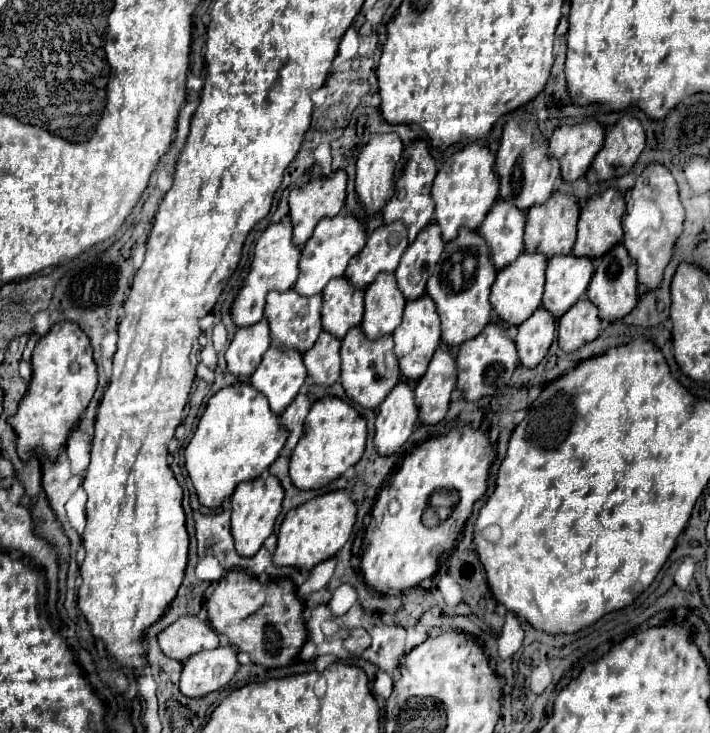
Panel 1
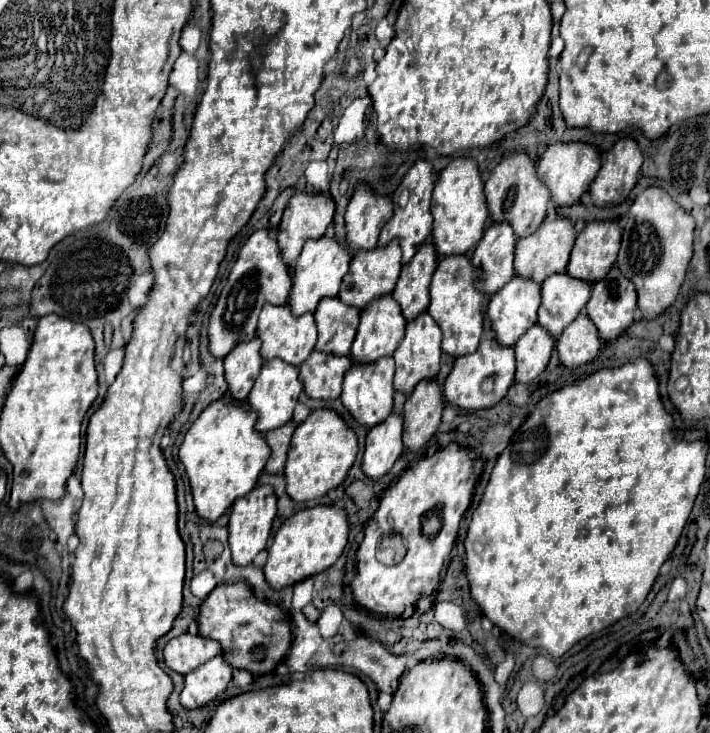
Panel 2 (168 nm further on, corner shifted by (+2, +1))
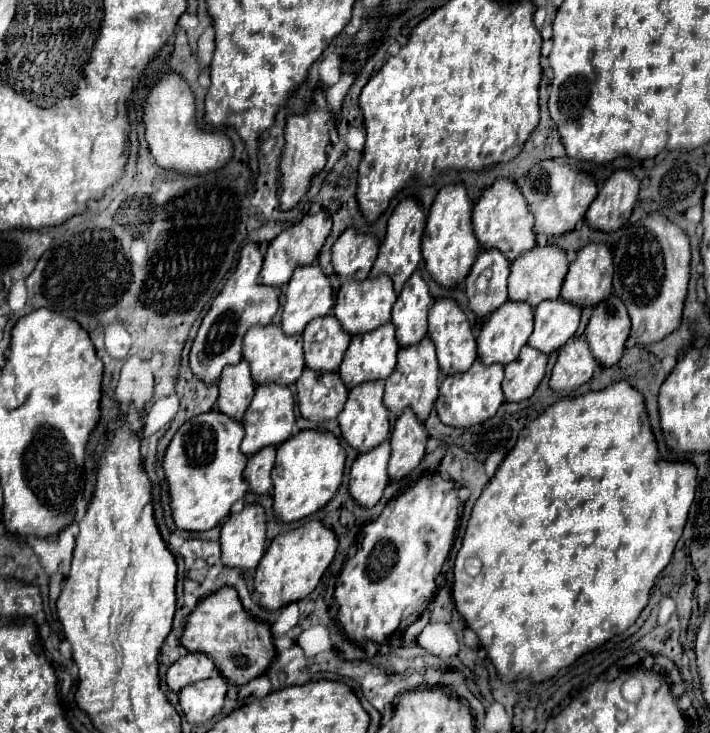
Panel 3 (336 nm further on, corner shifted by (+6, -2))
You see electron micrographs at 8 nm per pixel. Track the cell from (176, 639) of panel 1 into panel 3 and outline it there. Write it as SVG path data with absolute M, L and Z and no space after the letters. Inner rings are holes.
M184 652L180 660L168 668L166 684L170 690L180 692L184 686L190 686L198 680L206 680L212 676L216 676L216 666L212 660L208 660L206 654Z

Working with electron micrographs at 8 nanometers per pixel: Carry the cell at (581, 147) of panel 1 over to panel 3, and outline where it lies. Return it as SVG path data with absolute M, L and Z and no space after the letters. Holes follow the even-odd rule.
M544 160L536 166L532 174L528 174L520 182L520 190L528 202L530 212L534 214L534 234L542 234L548 240L554 236L568 234L576 228L576 224L586 216L592 200L598 194L596 184L584 172L574 172L570 166L562 164L560 160Z

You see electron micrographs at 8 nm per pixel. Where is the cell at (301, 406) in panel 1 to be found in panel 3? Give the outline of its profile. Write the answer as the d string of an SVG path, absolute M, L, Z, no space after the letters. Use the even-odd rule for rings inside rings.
M272 446L260 450L248 460L248 466L244 470L244 480L248 482L250 490L254 494L270 494L272 492L272 478L270 472L274 468L276 450Z

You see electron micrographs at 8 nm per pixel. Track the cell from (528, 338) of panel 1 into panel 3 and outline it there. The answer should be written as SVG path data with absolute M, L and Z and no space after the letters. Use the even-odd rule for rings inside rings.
M524 346L520 350L518 360L506 366L506 376L502 382L506 402L528 400L536 392L540 380L544 378L546 362L548 362L546 354L530 346Z

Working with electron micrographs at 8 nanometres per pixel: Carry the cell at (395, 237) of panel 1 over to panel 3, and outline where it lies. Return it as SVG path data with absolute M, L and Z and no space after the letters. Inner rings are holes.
M388 276L366 278L364 282L344 280L332 312L338 318L338 322L342 324L342 328L350 336L354 336L354 334L362 334L362 332L372 332L372 330L380 328L382 324L388 324L394 302L396 302L396 294L392 288L392 280Z

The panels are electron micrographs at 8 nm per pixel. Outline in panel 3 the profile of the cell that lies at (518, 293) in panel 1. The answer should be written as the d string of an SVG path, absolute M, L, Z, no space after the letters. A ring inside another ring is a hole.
M504 302L492 316L486 318L480 334L478 334L478 358L484 364L510 364L518 358L522 346L526 346L530 334L532 334L532 320L534 320L534 308L528 308L526 302Z

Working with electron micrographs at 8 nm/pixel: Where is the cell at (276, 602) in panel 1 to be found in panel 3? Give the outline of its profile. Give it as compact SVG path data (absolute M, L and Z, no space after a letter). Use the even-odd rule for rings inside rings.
M224 586L198 602L198 606L188 616L180 644L188 652L204 652L216 664L220 674L236 686L244 686L250 680L266 674L276 654L270 626L254 620L244 610L238 592L230 586Z

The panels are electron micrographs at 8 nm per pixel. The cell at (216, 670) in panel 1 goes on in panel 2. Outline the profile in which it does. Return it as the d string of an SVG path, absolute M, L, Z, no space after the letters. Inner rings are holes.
M212 657L212 661L206 661L206 665L200 665L198 669L192 669L192 673L184 675L184 691L180 695L182 707L198 709L206 705L226 691L230 679L232 667L224 661L224 657Z

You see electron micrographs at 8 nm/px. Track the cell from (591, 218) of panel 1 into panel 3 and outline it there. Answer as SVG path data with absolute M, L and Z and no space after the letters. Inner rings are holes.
M586 244L570 264L562 286L562 300L578 308L596 306L612 290L612 254L606 244Z

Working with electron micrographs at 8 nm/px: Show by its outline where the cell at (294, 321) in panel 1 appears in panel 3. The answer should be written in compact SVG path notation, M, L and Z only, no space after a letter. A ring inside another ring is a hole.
M254 326L246 332L242 344L242 358L248 360L252 370L254 384L282 384L292 386L304 370L304 352L302 352L302 336L286 336L280 326Z

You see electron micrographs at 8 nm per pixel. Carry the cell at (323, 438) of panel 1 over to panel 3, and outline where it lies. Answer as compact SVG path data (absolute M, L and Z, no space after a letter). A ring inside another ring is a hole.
M304 430L276 448L276 464L272 470L274 516L278 522L302 520L324 508L336 494L344 474L344 448L330 432Z

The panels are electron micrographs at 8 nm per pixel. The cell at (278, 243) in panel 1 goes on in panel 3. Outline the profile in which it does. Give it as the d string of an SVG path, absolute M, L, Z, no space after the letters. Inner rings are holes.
M246 244L240 252L240 262L234 274L216 296L210 312L204 316L202 326L190 348L190 370L204 384L216 384L222 376L222 368L238 364L242 360L242 338L252 326L266 326L278 310L278 290L260 286L258 274L262 268L262 254L258 244Z

